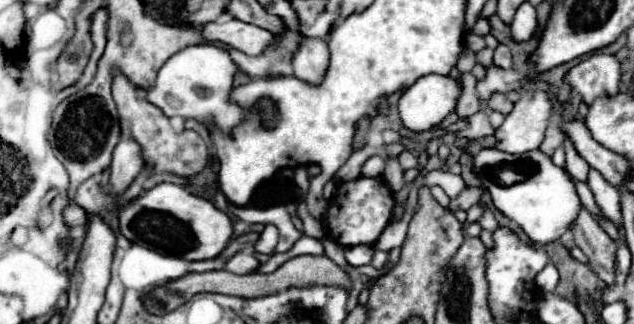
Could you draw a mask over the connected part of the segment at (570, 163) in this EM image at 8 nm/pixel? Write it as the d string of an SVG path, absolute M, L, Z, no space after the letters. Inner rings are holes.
M568 143L564 149L566 149L566 171L578 181L586 181L586 175L590 169L586 161L582 161L582 157L578 157L578 153L574 153L574 149L570 149Z

